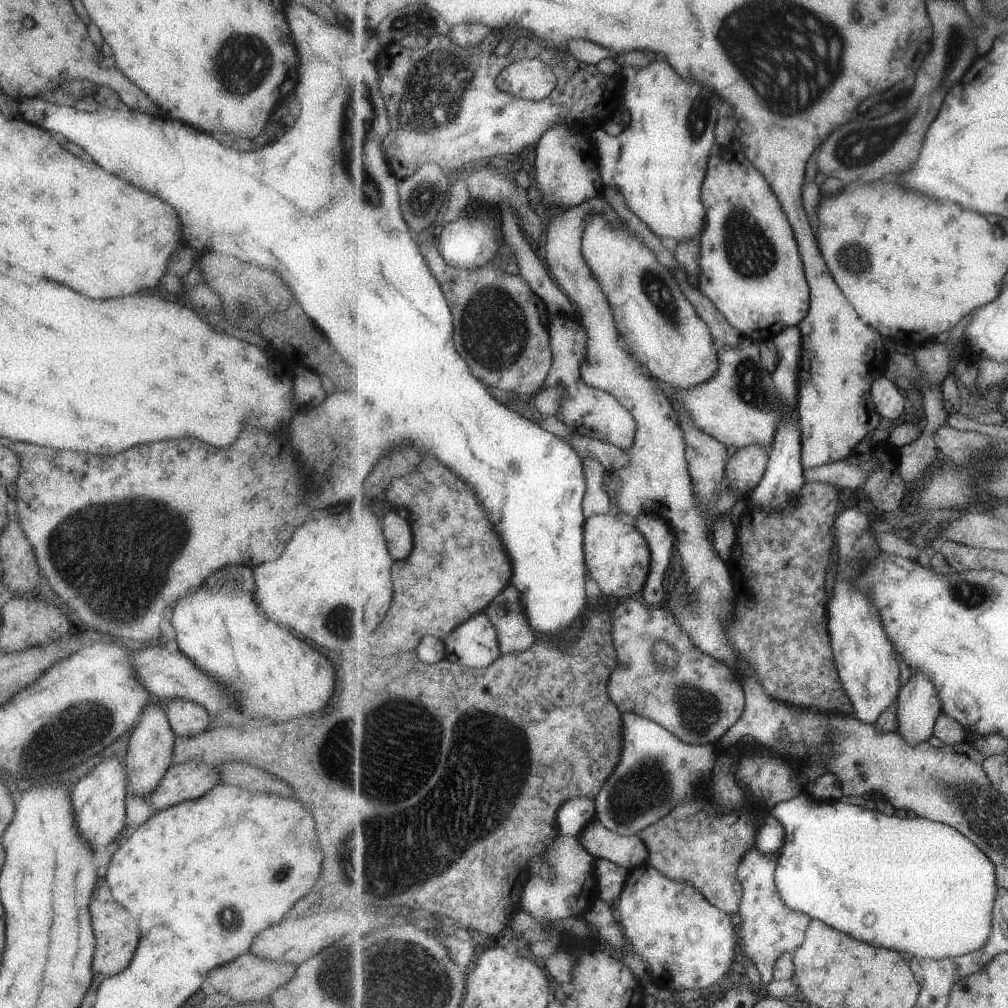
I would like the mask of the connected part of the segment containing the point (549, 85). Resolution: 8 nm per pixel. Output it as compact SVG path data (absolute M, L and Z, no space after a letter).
M523 59L503 70L497 86L513 96L540 101L555 90L557 76L549 64L539 59Z

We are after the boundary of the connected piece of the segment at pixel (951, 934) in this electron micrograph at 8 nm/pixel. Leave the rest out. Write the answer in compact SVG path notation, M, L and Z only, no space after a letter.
M804 790L799 796L791 800L780 802L772 808L772 814L785 827L785 846L781 848L779 863L775 872L777 890L783 898L783 902L797 912L804 912L812 919L819 919L825 924L837 928L845 934L851 934L857 940L865 940L869 944L877 946L887 946L895 948L901 952L912 954L913 957L932 958L941 960L942 958L955 958L981 950L989 938L991 938L993 928L993 910L995 910L995 900L997 900L997 890L999 890L997 872L993 861L963 832L959 832L954 826L925 820L925 818L901 818L899 816L887 816L877 810L867 810L861 806L853 806L845 802L817 800L809 796Z

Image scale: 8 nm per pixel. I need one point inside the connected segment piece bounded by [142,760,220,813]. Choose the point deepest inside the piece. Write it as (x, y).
(185, 781)

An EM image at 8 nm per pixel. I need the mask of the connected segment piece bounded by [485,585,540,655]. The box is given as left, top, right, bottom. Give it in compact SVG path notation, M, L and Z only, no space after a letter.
M509 585L485 611L499 634L503 655L523 652L539 639L540 634L527 618L521 592L515 586Z

